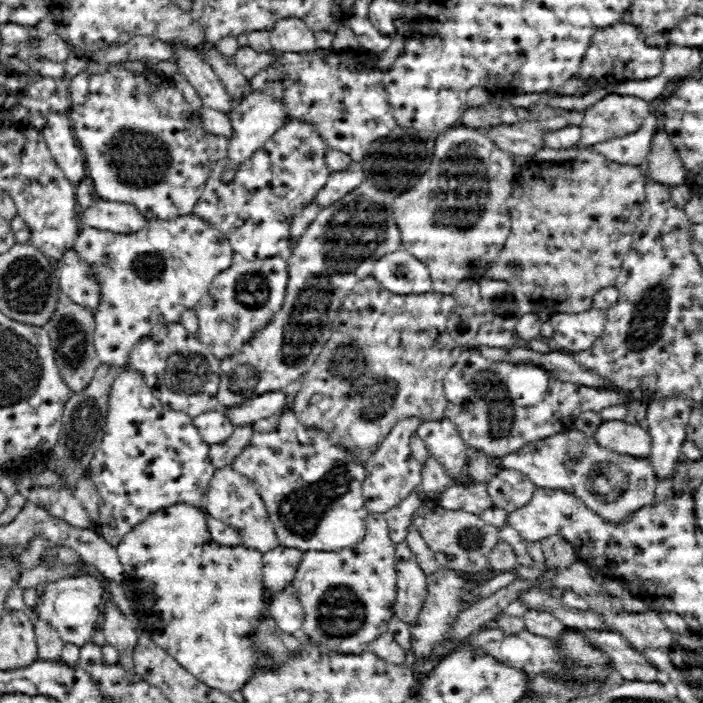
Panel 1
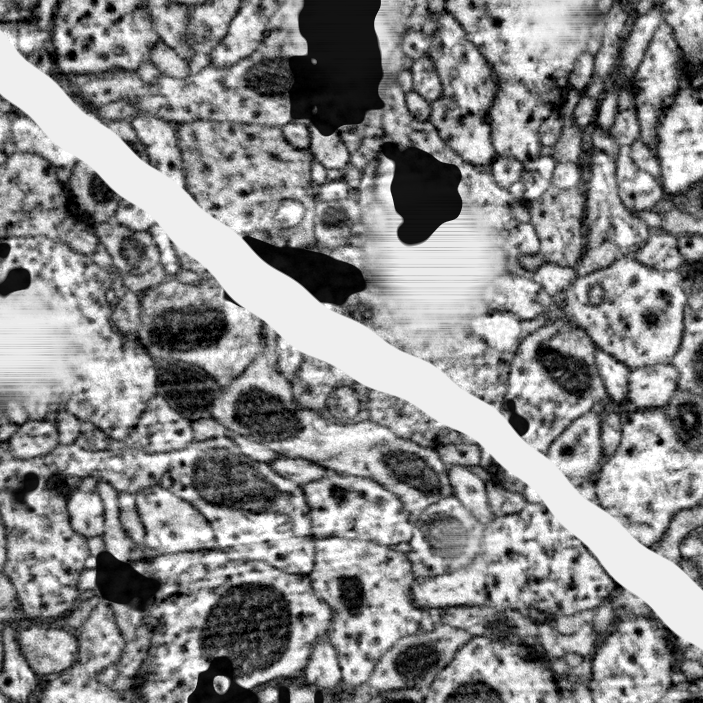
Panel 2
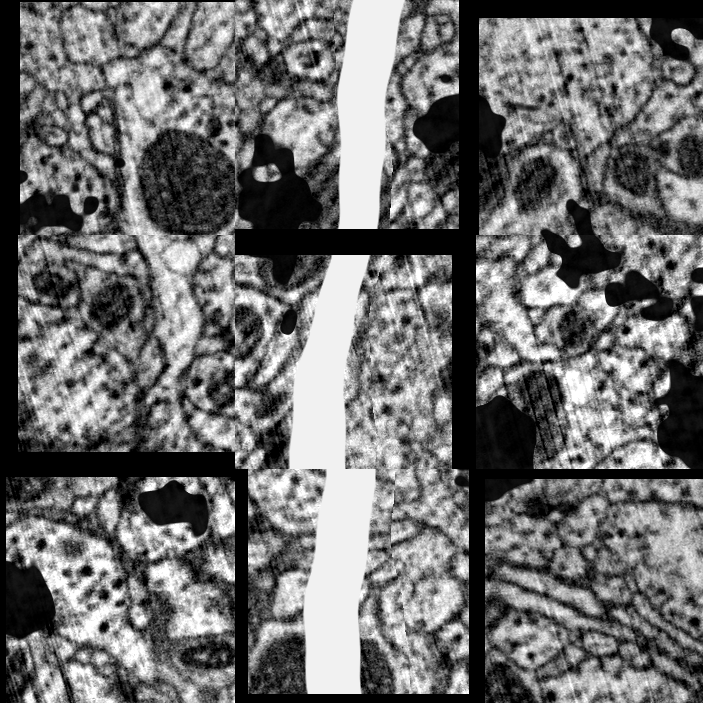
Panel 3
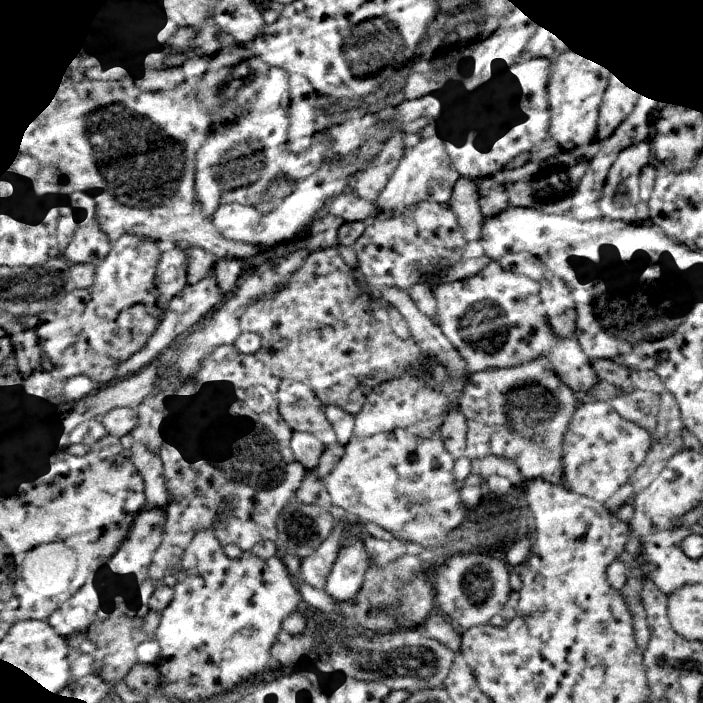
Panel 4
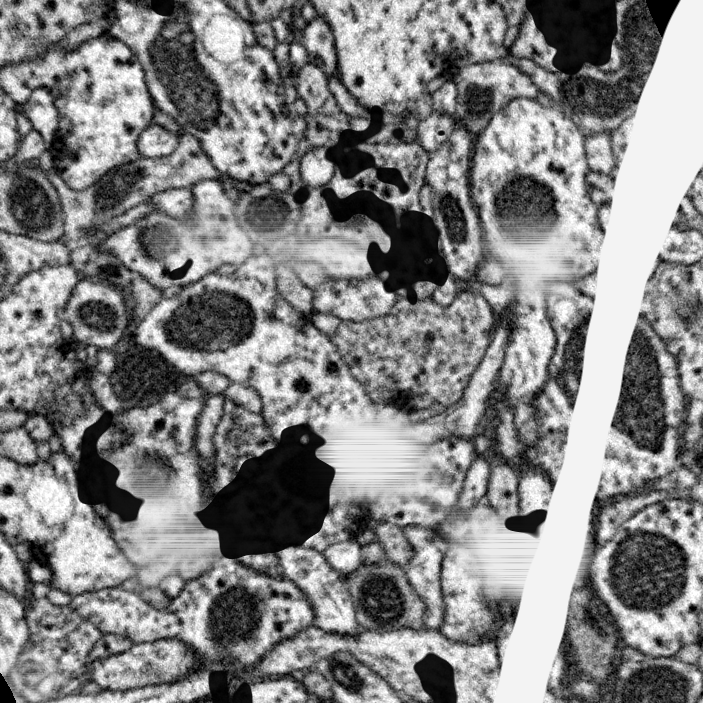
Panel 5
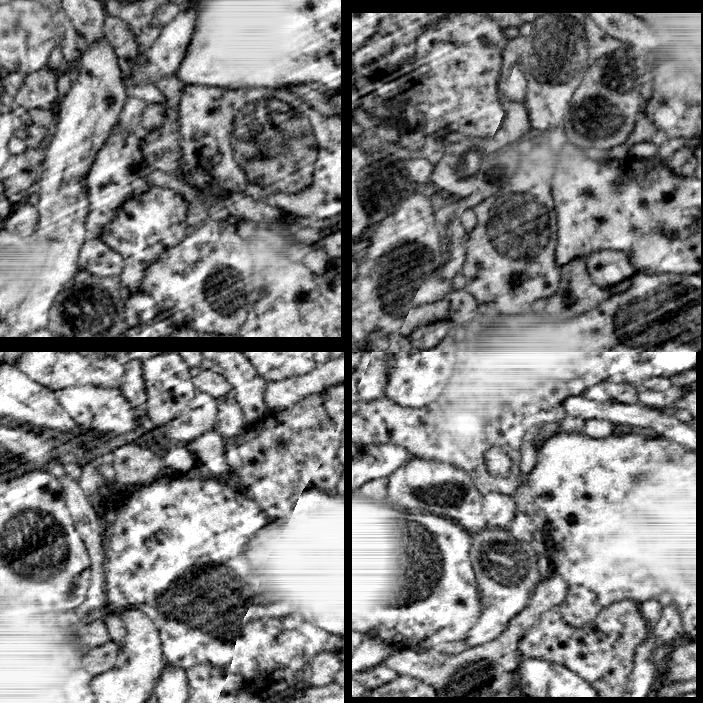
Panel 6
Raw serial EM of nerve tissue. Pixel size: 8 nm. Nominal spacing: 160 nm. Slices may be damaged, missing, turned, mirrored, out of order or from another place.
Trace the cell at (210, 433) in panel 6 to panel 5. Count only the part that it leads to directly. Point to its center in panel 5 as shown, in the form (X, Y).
(462, 419)

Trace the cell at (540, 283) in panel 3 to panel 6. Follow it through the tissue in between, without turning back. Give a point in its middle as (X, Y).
(666, 223)

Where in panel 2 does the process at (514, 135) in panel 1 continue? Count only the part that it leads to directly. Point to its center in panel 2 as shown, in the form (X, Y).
(132, 251)

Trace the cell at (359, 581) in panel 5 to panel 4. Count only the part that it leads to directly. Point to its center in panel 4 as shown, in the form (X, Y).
(544, 178)

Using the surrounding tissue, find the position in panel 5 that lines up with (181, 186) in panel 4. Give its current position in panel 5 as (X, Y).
(645, 331)

